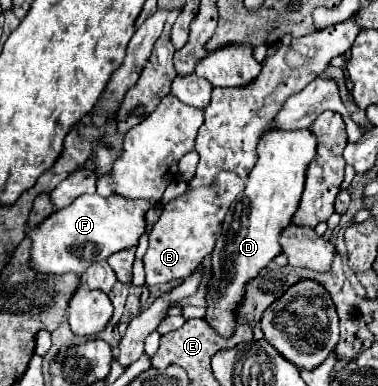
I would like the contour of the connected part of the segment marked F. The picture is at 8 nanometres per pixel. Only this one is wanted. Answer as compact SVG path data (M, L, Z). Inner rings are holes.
M83 194L71 206L53 212L37 226L37 230L31 230L27 226L27 236L33 242L31 264L37 272L77 272L81 276L93 260L105 260L119 250L137 246L139 238L147 230L145 212L149 208L157 208L159 204L161 202L155 200L131 200L123 196L103 198L99 194Z

